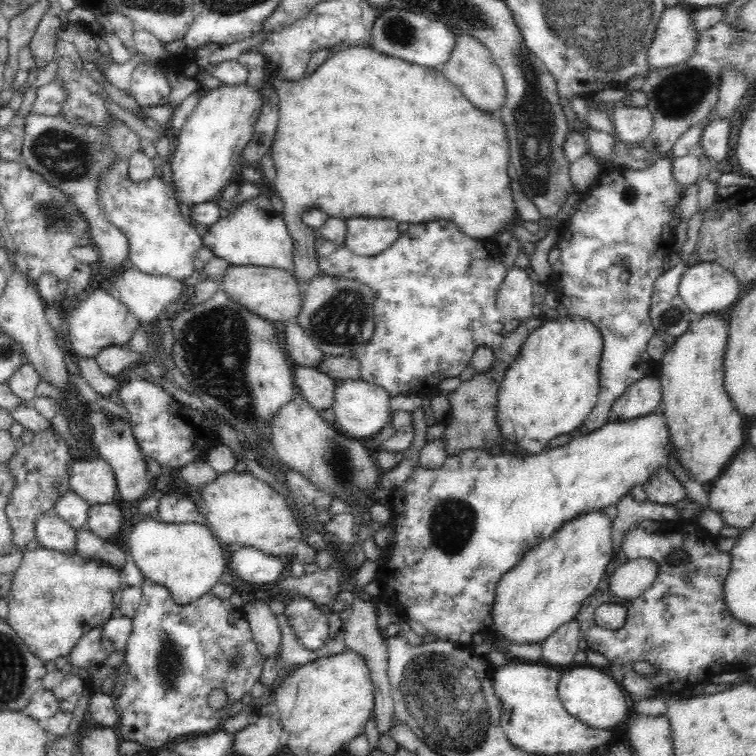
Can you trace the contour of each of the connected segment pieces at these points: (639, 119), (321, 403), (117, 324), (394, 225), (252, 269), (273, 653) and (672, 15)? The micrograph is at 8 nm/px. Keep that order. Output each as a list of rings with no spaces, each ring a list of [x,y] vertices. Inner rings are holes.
[[[619,102],[608,108],[614,124],[613,132],[627,146],[642,144],[652,132],[653,117],[648,107],[626,107]]]
[[[294,365],[293,380],[301,396],[319,413],[332,409],[337,381],[331,376],[308,366]]]
[[[96,288],[86,300],[77,302],[70,316],[64,318],[64,321],[67,322],[65,331],[70,338],[71,351],[83,358],[95,358],[108,346],[128,344],[135,331],[142,326],[114,292],[102,288]]]
[[[352,217],[343,221],[346,223],[346,236],[342,243],[358,256],[376,256],[394,244],[401,235],[398,222],[388,218]]]
[[[230,264],[224,270],[222,283],[225,286],[224,292],[230,299],[234,299],[265,320],[284,324],[291,318],[298,317],[302,306],[304,288],[291,272],[280,268],[251,265],[234,266]]]
[[[255,598],[242,606],[253,634],[257,649],[264,658],[276,658],[282,652],[281,630],[269,605]]]
[[[681,6],[664,8],[648,48],[647,61],[652,69],[684,64],[692,58],[698,46],[699,32],[690,18],[692,15]]]

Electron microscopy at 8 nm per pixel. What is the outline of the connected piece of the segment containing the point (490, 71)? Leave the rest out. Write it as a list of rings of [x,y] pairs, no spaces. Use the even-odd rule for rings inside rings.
[[[458,34],[449,59],[443,64],[444,76],[458,87],[478,109],[490,115],[499,113],[505,99],[505,82],[501,68],[494,64],[491,52],[476,37]]]

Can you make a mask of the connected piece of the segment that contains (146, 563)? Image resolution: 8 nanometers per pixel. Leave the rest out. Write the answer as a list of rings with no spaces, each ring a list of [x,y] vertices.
[[[150,516],[136,523],[128,536],[130,554],[144,579],[162,584],[177,604],[188,605],[210,592],[227,570],[220,541],[206,525],[195,522],[170,524]]]

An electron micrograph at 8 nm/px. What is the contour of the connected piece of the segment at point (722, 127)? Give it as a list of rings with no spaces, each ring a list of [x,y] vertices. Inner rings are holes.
[[[733,116],[713,119],[702,132],[699,142],[702,153],[714,164],[726,158],[726,154],[728,154],[732,119]]]

